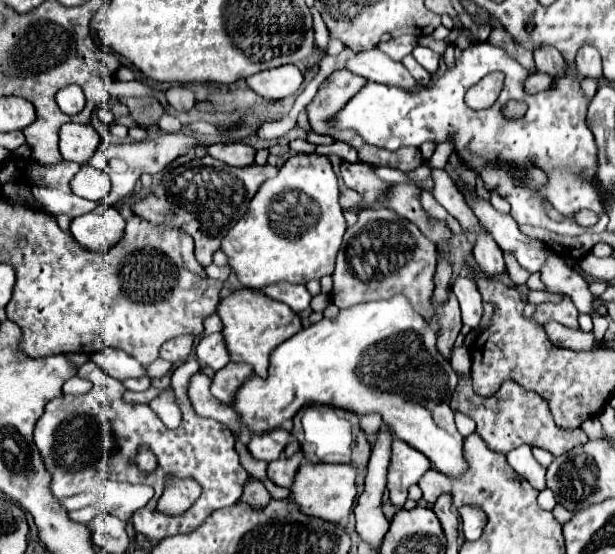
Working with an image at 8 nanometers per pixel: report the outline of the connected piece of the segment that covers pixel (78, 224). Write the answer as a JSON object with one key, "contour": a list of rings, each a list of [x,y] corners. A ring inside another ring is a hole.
{"contour":[[[98,204],[96,210],[78,216],[70,224],[74,238],[88,250],[104,250],[114,246],[124,234],[124,218],[114,206]]]}

